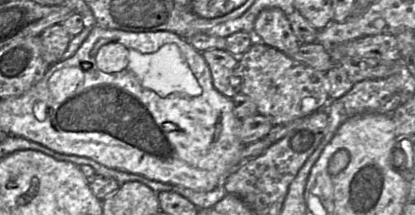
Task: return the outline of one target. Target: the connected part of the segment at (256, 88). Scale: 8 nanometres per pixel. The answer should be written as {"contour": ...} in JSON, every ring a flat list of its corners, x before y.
{"contour":[[261,42,253,43,238,61,242,71,240,94,248,96,255,103,257,114,267,117,273,126,302,120,318,110,323,110,330,102,329,82,325,73,295,61,273,47]]}

